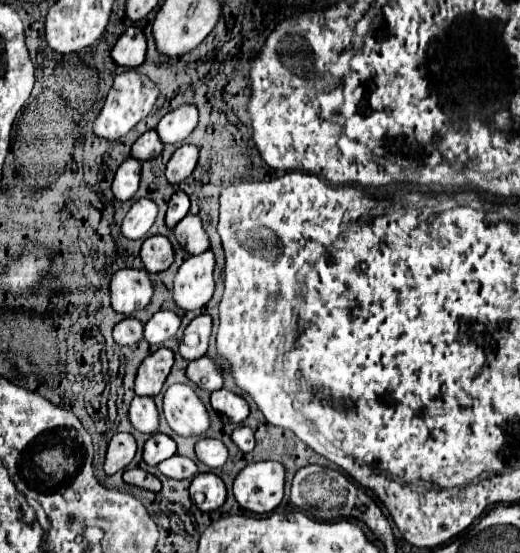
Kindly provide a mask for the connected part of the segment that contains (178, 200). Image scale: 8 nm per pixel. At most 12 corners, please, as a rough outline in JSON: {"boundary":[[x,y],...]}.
{"boundary":[[185,191],[173,193],[165,223],[175,227],[189,213]]}

